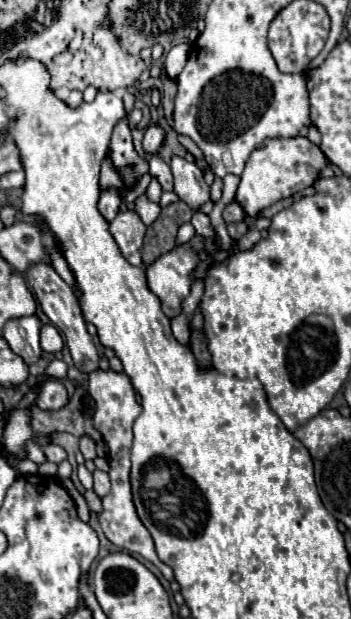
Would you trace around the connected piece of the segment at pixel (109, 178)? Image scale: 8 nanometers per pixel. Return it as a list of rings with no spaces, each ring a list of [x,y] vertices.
[[[106,158],[106,160],[102,162],[102,172],[100,172],[100,186],[102,186],[102,190],[106,190],[106,188],[120,188],[120,190],[126,194],[126,190],[124,190],[124,184],[122,184],[122,180],[120,180],[118,172],[114,170],[114,166],[112,166],[110,158]]]

